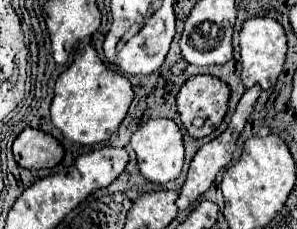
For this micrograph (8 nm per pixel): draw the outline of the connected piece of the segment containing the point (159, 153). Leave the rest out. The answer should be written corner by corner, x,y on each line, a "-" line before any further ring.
155,118
145,122
133,136
131,136
131,146
137,154
137,162
139,162
139,170
141,174
157,184
165,184
169,180
175,180
181,174
183,168
183,136
179,126
173,120
167,118

